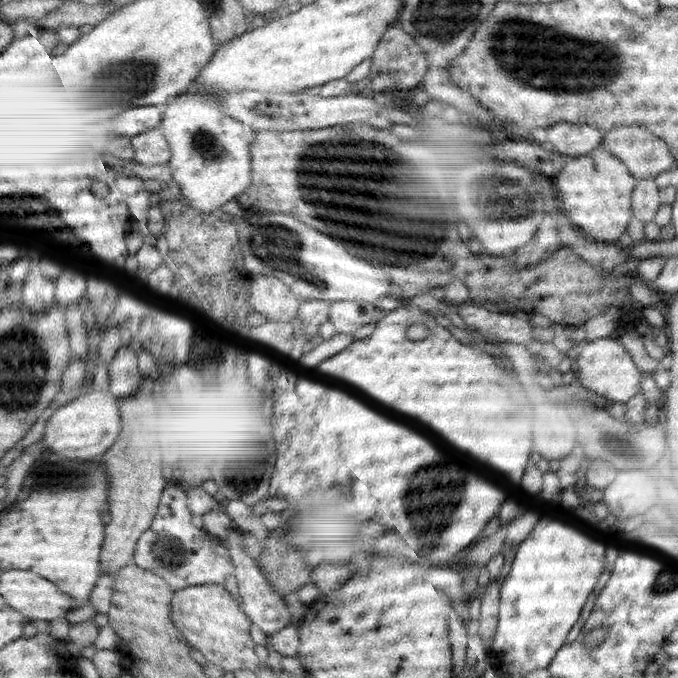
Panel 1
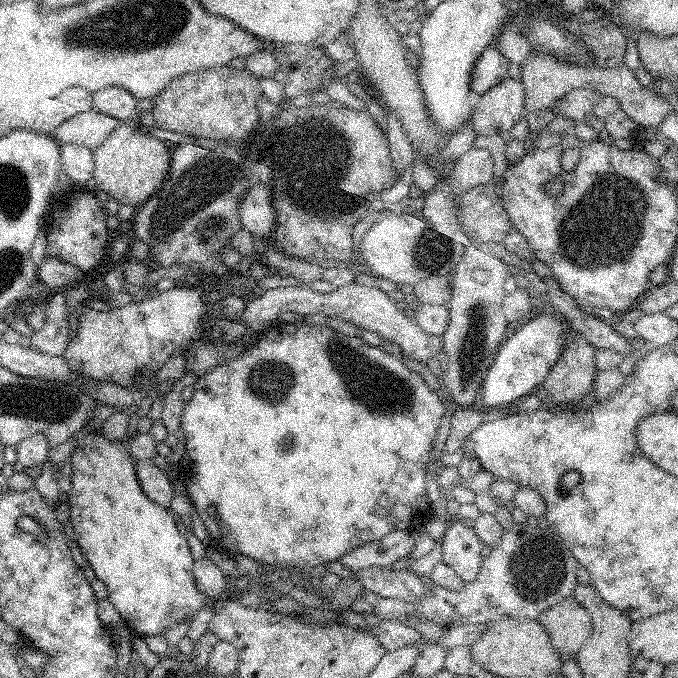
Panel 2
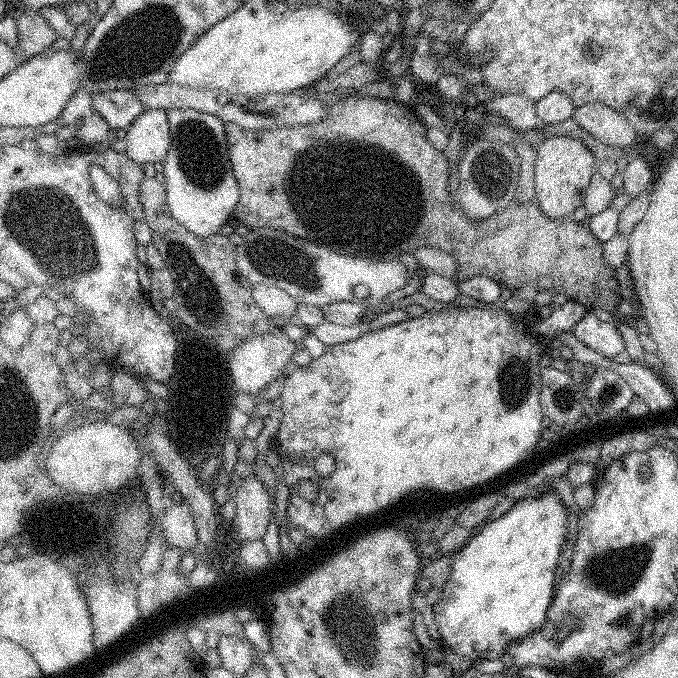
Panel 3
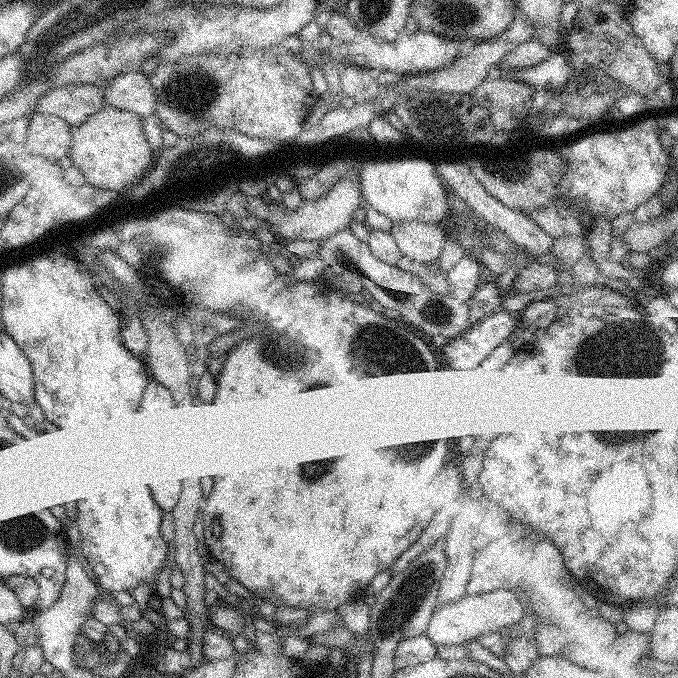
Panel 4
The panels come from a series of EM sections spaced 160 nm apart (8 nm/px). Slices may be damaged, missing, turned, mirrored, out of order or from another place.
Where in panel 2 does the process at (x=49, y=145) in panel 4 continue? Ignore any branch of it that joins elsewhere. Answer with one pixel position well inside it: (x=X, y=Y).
(x=76, y=161)

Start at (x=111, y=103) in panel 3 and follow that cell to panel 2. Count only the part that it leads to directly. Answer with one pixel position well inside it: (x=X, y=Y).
(x=491, y=67)

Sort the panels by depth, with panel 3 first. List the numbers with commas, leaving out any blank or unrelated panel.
3, 1, 2, 4

